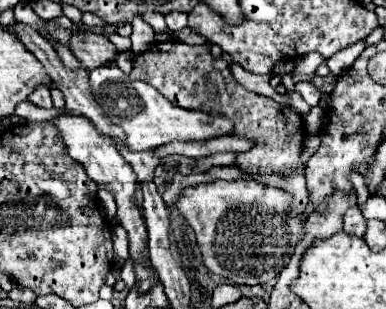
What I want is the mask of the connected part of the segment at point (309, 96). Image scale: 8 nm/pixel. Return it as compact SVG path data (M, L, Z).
M296 83L296 91L304 97L304 101L310 105L310 107L314 107L314 105L318 105L318 101L320 101L320 89L316 89L312 83Z

